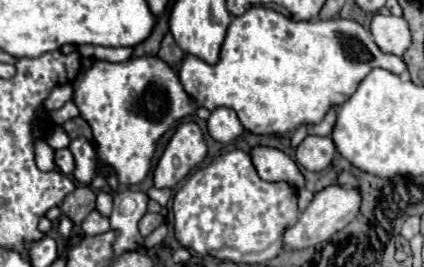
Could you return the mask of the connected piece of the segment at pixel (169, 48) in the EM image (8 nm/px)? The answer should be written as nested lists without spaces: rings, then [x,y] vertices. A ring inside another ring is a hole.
[[[170,34],[164,36],[162,48],[160,48],[158,56],[160,56],[168,66],[172,66],[172,68],[174,68],[174,66],[180,66],[180,62],[184,60],[184,52],[174,44],[174,38],[172,38]]]

